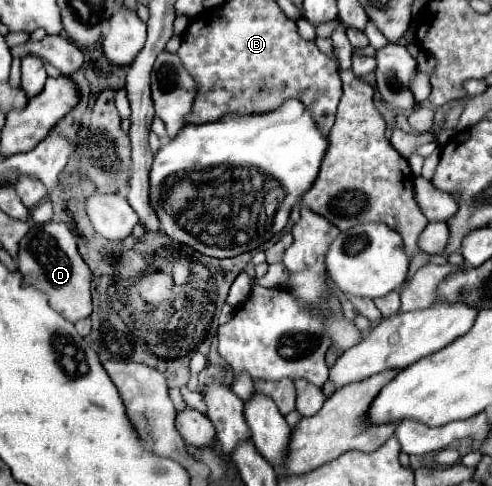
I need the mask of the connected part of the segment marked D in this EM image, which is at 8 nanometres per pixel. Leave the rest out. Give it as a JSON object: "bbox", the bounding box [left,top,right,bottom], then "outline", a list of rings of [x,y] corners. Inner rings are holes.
{"bbox":[18,223,92,323],"outline":[[[44,223],[32,227],[20,241],[18,269],[24,275],[24,283],[36,287],[48,295],[50,307],[58,311],[66,321],[76,323],[92,313],[90,301],[90,269],[76,249],[76,237],[66,223]]]}

